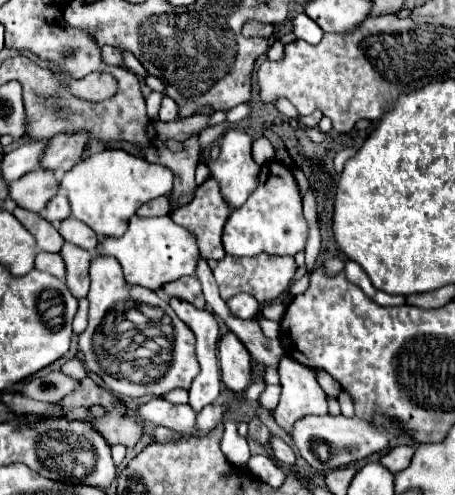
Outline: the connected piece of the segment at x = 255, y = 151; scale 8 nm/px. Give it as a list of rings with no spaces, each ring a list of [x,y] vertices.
[[[256,138],[252,144],[252,158],[258,166],[264,166],[266,162],[274,160],[274,146],[270,144],[268,138]]]

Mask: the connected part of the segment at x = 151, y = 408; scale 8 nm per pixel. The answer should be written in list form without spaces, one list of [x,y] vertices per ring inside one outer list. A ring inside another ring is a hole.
[[[152,398],[150,402],[138,406],[138,414],[144,418],[144,422],[154,422],[176,432],[194,434],[196,414],[188,404],[172,404],[164,398]]]

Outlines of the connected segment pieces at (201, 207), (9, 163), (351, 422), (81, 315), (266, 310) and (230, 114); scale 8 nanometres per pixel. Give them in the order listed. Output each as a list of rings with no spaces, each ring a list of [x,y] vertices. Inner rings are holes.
[[[208,178],[202,186],[198,186],[194,200],[174,210],[170,216],[174,222],[198,236],[202,258],[220,260],[224,256],[222,228],[230,212],[232,210],[226,206],[216,178]]]
[[[36,140],[36,142],[22,144],[16,150],[12,150],[10,154],[6,154],[4,160],[2,160],[2,176],[4,176],[4,180],[14,182],[20,176],[40,168],[40,160],[42,160],[42,154],[46,150],[46,144],[48,142]]]
[[[306,416],[294,424],[294,432],[290,434],[300,456],[316,470],[330,472],[340,466],[348,466],[356,460],[362,460],[374,452],[382,452],[388,448],[388,436],[380,432],[376,426],[362,422],[358,418],[346,416]]]
[[[82,298],[80,306],[78,306],[78,312],[74,316],[74,332],[82,334],[86,324],[88,324],[88,298]]]
[[[272,302],[272,304],[266,304],[262,308],[262,314],[270,320],[276,320],[276,322],[282,318],[282,312],[284,312],[284,306],[280,302]]]
[[[248,103],[240,104],[227,112],[226,121],[238,123],[250,115],[251,106]]]

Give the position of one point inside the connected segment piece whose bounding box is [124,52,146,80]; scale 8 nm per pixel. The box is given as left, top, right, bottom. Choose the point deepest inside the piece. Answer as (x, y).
(130, 62)

